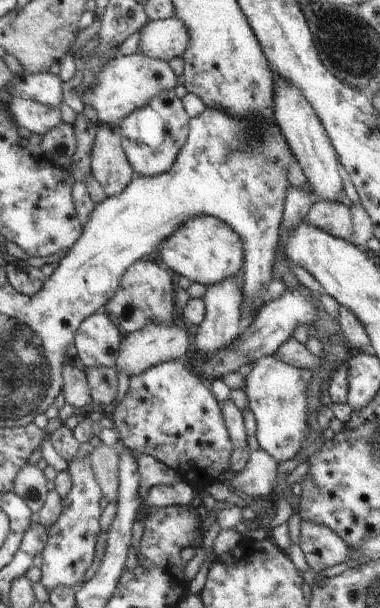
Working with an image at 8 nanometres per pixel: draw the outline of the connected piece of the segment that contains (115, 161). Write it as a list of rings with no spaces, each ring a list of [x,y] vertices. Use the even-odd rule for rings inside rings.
[[[100,124],[91,152],[91,174],[108,197],[124,192],[136,176],[121,145],[118,125]]]

